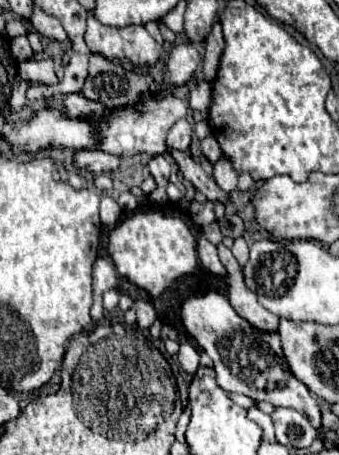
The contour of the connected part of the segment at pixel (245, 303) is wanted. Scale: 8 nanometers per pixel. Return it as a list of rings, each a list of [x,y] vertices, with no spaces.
[[[218,244],[218,256],[220,256],[220,262],[228,270],[228,276],[226,276],[228,278],[228,298],[230,298],[230,304],[234,306],[234,310],[260,330],[266,330],[266,332],[276,330],[280,318],[274,316],[270,310],[262,308],[262,304],[258,304],[258,298],[254,296],[254,292],[250,292],[250,288],[246,288],[242,268],[236,262],[236,258],[232,256],[230,248],[226,248],[224,244]]]

